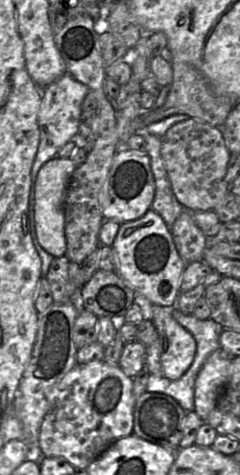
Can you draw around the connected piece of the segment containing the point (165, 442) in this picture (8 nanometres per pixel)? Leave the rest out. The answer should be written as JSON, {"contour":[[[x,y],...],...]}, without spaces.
{"contour":[[[147,391],[135,400],[133,434],[177,452],[186,414],[171,396]]]}

